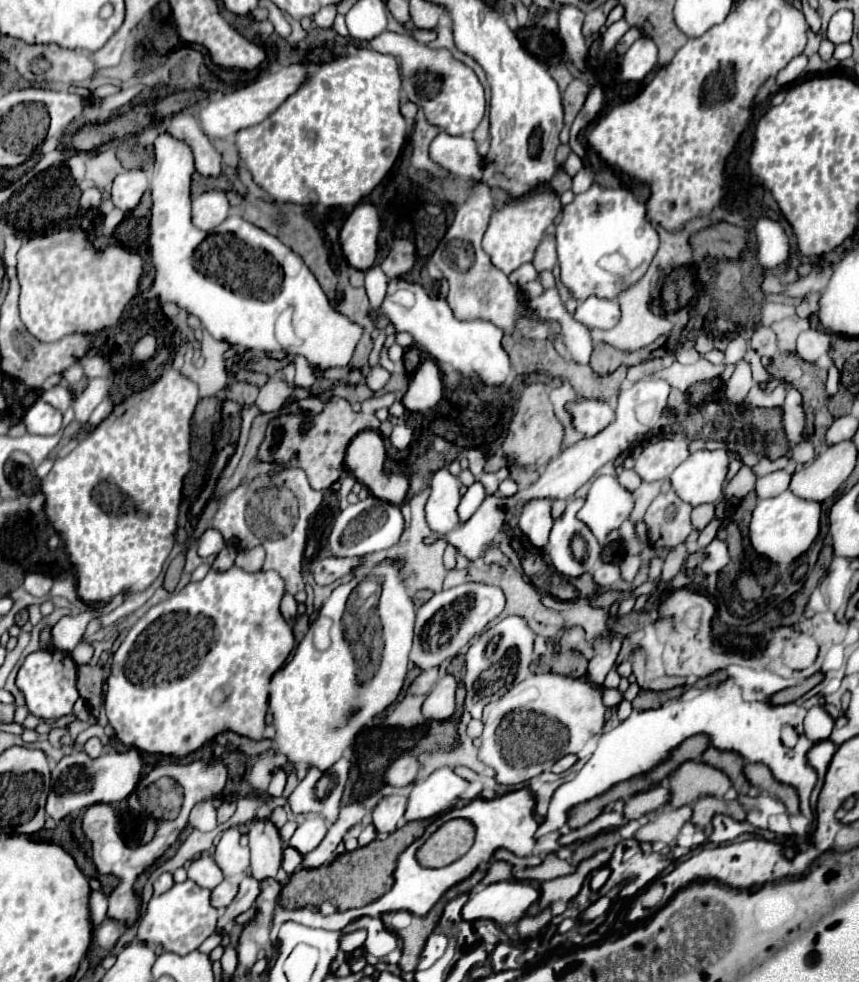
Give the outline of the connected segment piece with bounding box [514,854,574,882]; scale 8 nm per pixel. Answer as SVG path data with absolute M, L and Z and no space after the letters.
M548 854L542 864L532 866L532 868L524 868L522 872L516 872L514 876L518 880L546 882L546 880L554 880L558 876L566 876L566 872L574 872L574 866L566 860L560 860L556 854Z

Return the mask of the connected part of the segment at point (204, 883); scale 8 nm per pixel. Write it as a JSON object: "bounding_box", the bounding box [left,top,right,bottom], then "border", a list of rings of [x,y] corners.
{"bounding_box":[188,854,222,888],"border":[[[202,854],[188,866],[188,878],[202,888],[216,888],[222,882],[222,872],[210,854]]]}

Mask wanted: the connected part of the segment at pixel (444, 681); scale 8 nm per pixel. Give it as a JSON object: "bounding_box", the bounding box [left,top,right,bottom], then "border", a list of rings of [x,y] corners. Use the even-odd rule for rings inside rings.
{"bounding_box":[422,674,456,720],"border":[[[452,674],[442,676],[424,700],[424,706],[422,706],[424,718],[428,718],[428,720],[448,720],[454,714],[454,708],[456,708],[454,690],[456,690],[454,676]]]}

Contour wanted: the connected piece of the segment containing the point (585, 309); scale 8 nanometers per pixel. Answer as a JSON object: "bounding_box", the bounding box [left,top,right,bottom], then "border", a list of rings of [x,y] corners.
{"bounding_box":[574,296,618,328],"border":[[[590,296],[578,302],[574,320],[588,328],[612,328],[618,322],[618,302]]]}

